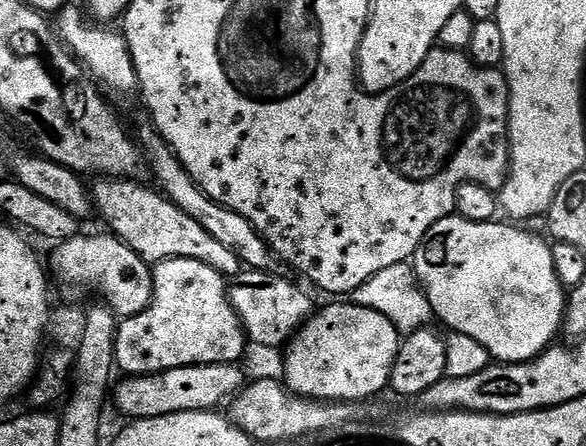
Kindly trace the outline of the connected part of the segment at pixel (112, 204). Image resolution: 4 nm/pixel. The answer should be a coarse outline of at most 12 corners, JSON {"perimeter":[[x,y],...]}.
{"perimeter":[[103,177],[92,206],[148,263],[200,260],[239,273],[236,252],[138,180]]}

